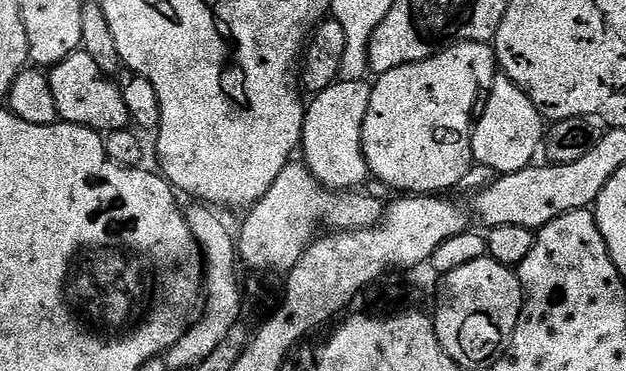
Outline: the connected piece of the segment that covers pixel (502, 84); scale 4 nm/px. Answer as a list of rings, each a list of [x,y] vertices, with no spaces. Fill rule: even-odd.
[[[498,75],[487,90],[483,108],[473,126],[473,159],[478,166],[494,169],[494,174],[518,173],[534,164],[533,157],[543,145],[543,118],[531,99],[509,77]]]

